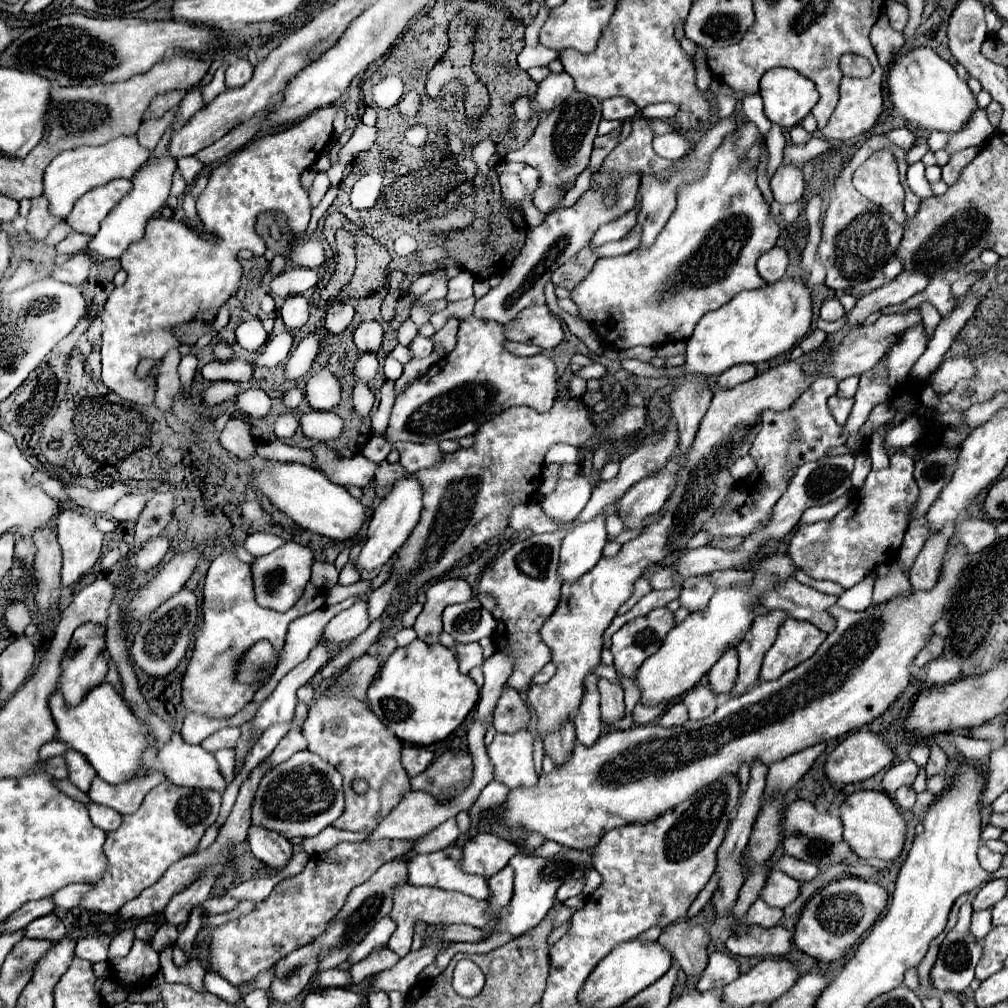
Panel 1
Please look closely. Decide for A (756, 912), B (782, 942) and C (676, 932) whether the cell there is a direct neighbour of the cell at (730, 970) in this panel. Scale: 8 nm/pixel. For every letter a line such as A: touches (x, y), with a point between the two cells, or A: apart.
A: apart
B: touches (731, 955)
C: touches (703, 971)

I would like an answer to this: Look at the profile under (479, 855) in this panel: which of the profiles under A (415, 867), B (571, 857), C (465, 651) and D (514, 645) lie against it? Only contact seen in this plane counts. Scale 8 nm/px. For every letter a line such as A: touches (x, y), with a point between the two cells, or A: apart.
A: touches (468, 872)
B: touches (512, 856)
C: apart
D: apart

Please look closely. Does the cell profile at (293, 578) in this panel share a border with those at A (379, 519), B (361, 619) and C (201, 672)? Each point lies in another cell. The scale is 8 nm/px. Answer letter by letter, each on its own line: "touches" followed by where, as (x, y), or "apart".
A: apart
B: apart
C: touches (267, 607)

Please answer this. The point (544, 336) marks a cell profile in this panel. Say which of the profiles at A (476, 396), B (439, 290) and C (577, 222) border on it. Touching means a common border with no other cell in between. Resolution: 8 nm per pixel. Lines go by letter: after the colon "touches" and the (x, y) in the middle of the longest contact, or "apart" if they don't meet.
A: touches (503, 332)
B: apart
C: touches (523, 309)

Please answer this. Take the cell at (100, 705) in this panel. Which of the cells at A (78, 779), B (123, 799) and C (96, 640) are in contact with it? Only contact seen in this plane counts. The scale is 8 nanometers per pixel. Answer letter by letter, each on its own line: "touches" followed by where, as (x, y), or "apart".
A: touches (86, 759)
B: touches (116, 783)
C: touches (80, 700)

